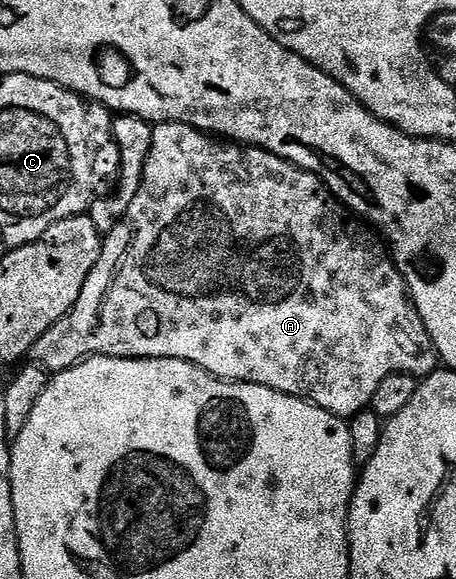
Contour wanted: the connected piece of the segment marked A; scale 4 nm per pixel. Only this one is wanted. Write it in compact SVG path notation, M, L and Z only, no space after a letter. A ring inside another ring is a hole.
M161 122L152 125L151 131L153 132L153 144L149 148L149 160L145 160L145 176L141 176L141 188L137 188L137 196L133 196L133 204L129 204L129 212L125 212L123 219L112 228L110 234L103 238L103 251L93 268L93 272L89 272L89 280L85 280L85 288L81 288L81 296L77 300L77 304L60 322L53 324L53 328L49 328L49 332L41 335L37 344L33 344L29 358L34 365L42 366L48 372L58 372L67 370L70 366L76 366L83 359L92 356L101 358L176 358L177 360L192 362L194 366L200 366L215 378L223 378L227 382L248 382L265 388L273 388L277 392L285 392L294 398L304 398L307 402L321 407L325 412L335 414L344 420L349 420L355 414L360 414L370 407L373 392L377 392L377 388L380 386L381 380L385 380L385 376L414 374L416 378L422 380L437 369L439 353L435 351L435 345L431 343L429 332L425 328L417 308L411 302L411 293L407 291L407 282L401 276L401 272L395 266L393 259L391 259L391 252L388 250L386 242L362 218L352 214L317 175L312 174L310 170L297 168L291 162L286 162L281 156L277 156L268 150L262 150L260 146L228 144L218 137L180 122Z

